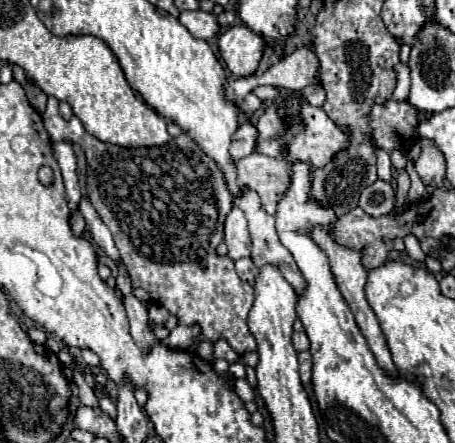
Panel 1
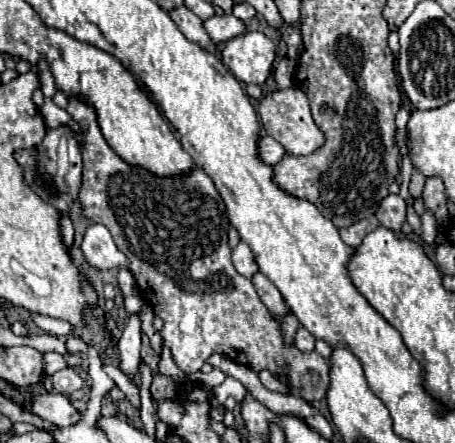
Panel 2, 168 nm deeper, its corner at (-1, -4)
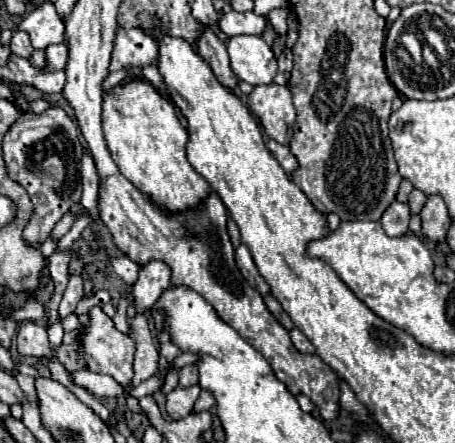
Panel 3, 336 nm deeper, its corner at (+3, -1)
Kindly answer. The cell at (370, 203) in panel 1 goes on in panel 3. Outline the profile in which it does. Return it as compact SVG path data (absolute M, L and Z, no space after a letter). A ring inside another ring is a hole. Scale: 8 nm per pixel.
M393 202L381 216L381 224L387 236L403 236L409 232L409 206Z

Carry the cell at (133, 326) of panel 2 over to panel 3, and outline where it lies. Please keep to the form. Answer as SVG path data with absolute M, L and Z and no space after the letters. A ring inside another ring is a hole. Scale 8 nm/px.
M151 260L147 264L141 264L139 278L133 284L133 298L137 312L149 310L153 302L161 296L161 290L165 290L171 284L171 268L161 260Z

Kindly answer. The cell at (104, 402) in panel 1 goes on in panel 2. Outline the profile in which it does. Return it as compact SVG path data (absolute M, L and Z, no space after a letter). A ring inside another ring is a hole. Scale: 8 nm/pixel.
M65 367L57 373L53 373L51 381L53 381L53 389L57 393L63 393L69 397L73 397L83 387L83 379L79 377L79 373L73 367Z

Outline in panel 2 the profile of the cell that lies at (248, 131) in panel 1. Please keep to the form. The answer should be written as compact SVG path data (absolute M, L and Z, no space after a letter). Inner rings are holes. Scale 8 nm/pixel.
M269 135L259 137L257 141L257 157L265 163L265 165L275 165L277 161L281 161L285 157L285 149Z

